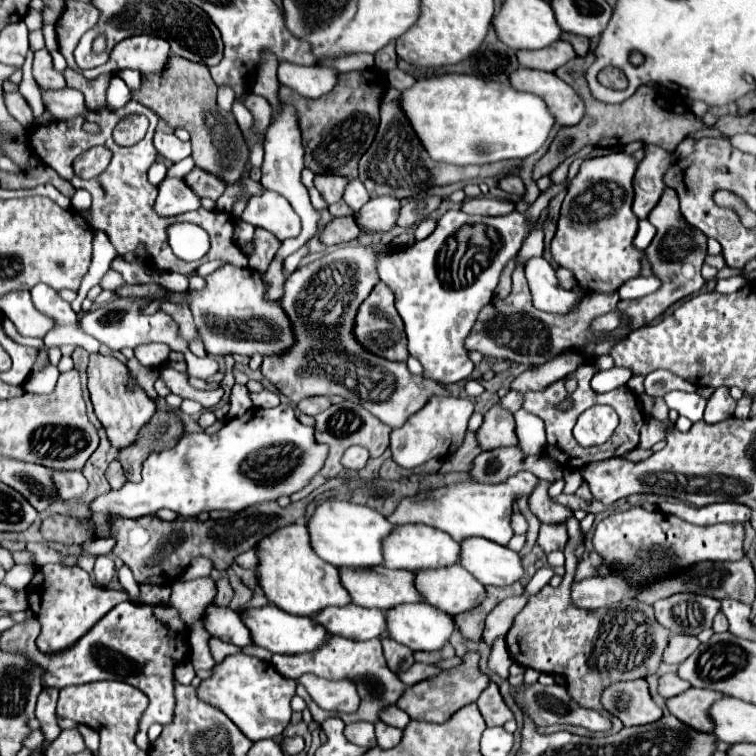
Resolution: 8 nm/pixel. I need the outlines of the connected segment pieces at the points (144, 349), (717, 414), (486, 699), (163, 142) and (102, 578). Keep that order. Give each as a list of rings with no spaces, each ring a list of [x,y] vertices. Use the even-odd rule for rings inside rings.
[[[150,343],[150,345],[140,345],[134,349],[136,359],[146,365],[146,367],[162,367],[164,363],[168,363],[168,355],[170,355],[170,347],[162,345],[162,343]]]
[[[718,387],[707,401],[704,421],[709,424],[720,423],[720,421],[732,417],[734,409],[736,409],[736,401],[730,397],[730,389]]]
[[[490,683],[484,689],[484,693],[478,697],[478,709],[480,709],[480,713],[482,713],[482,717],[484,717],[488,727],[504,725],[506,721],[514,719],[512,711],[506,707],[496,683]]]
[[[156,129],[154,133],[154,147],[170,163],[178,163],[190,155],[190,143],[184,143],[174,133],[160,129]]]
[[[100,555],[100,557],[96,559],[96,565],[94,565],[94,577],[96,577],[96,583],[98,583],[100,587],[106,587],[106,585],[112,581],[114,575],[116,575],[114,563],[112,563],[108,557]]]

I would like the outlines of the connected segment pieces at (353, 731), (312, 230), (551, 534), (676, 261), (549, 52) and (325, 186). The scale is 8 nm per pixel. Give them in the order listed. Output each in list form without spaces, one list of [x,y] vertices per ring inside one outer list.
[[[352,723],[352,725],[346,725],[344,735],[352,743],[356,743],[360,747],[366,747],[366,749],[378,745],[376,743],[376,735],[374,735],[374,725],[370,725],[370,723]]]
[[[282,105],[282,113],[280,117],[268,127],[268,133],[266,133],[266,141],[264,141],[264,165],[262,165],[262,185],[268,187],[268,189],[274,189],[278,193],[282,193],[290,205],[294,207],[294,211],[298,213],[300,217],[300,223],[302,223],[302,231],[298,237],[294,239],[286,239],[278,251],[278,257],[284,259],[288,257],[290,253],[294,253],[294,249],[300,249],[304,243],[308,243],[316,233],[318,233],[318,221],[320,221],[320,213],[312,207],[310,203],[310,195],[308,195],[308,189],[304,187],[300,175],[302,175],[302,169],[304,169],[304,163],[302,163],[302,155],[304,155],[304,149],[302,149],[302,141],[300,141],[300,129],[298,129],[298,119],[296,119],[296,111],[288,105]]]
[[[542,525],[538,545],[550,553],[554,549],[564,549],[566,545],[566,525]]]
[[[674,189],[664,191],[656,209],[648,215],[648,221],[656,227],[656,237],[646,247],[644,255],[646,255],[654,275],[662,281],[662,285],[658,291],[654,291],[646,297],[618,303],[618,311],[628,315],[636,329],[644,327],[646,323],[652,323],[652,319],[662,315],[672,303],[700,291],[704,285],[700,269],[702,269],[702,263],[706,257],[706,235],[686,223],[686,219],[680,213],[680,201],[678,201],[678,195],[674,193]]]
[[[558,41],[558,45],[538,49],[538,51],[518,51],[520,67],[542,69],[542,71],[556,71],[558,67],[566,65],[574,57],[574,47],[568,41]]]
[[[316,175],[314,179],[316,189],[322,193],[322,197],[328,203],[336,203],[342,199],[344,189],[348,185],[348,177],[338,177],[338,175]]]

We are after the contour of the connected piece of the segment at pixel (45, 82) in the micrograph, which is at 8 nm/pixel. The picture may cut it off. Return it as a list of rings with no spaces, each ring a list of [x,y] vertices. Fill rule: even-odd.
[[[46,49],[34,53],[32,73],[34,73],[36,83],[38,83],[40,87],[44,87],[44,91],[48,91],[48,89],[64,89],[64,87],[66,87],[64,77],[54,71],[54,67],[52,67],[52,57],[50,57],[50,53],[48,53]]]

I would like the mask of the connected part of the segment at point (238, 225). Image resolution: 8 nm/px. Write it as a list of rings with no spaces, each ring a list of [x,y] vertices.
[[[239,219],[235,223],[234,243],[240,243],[240,245],[248,243],[250,238],[253,238],[254,232],[254,226]]]

